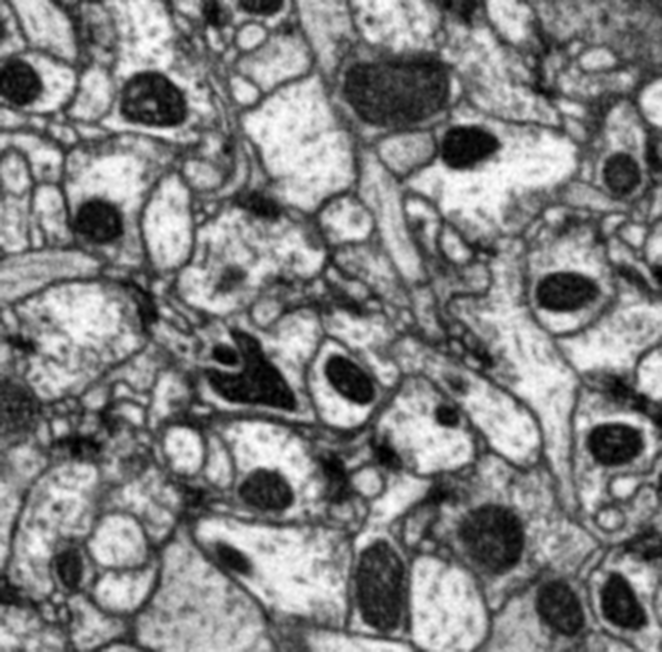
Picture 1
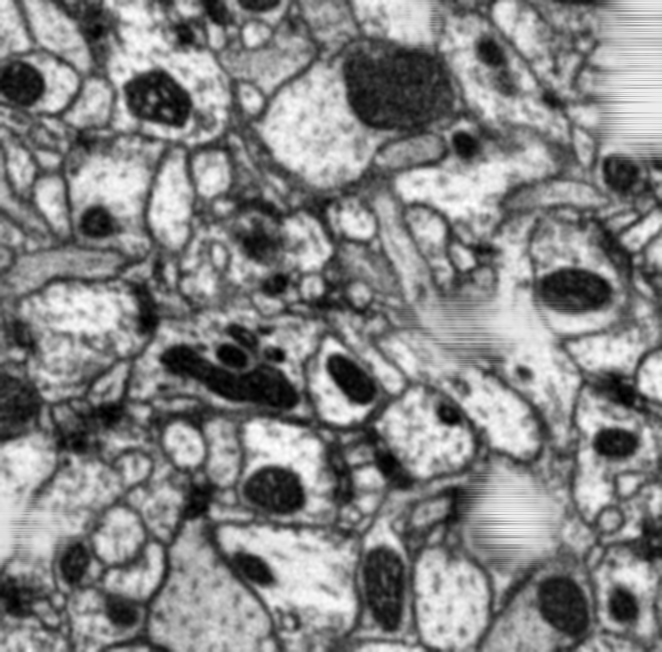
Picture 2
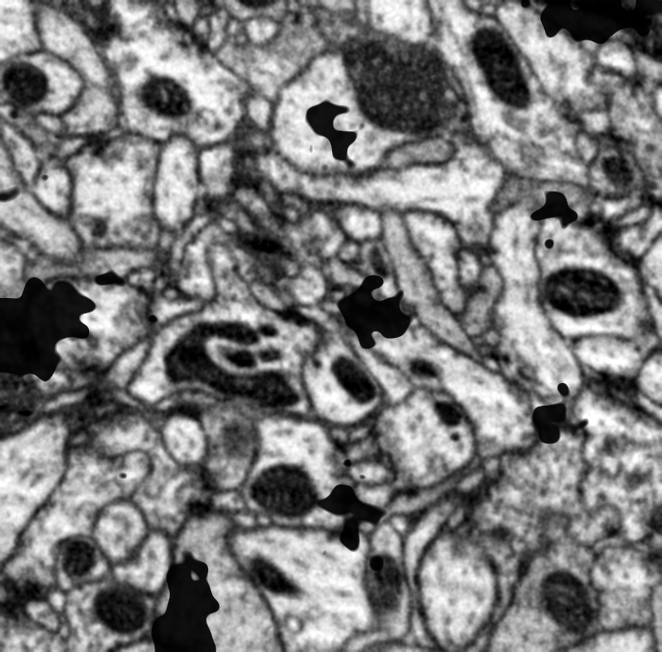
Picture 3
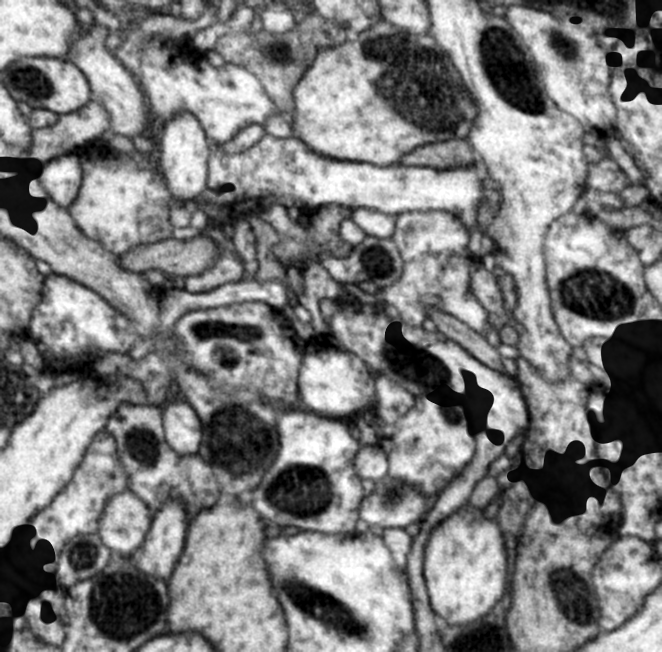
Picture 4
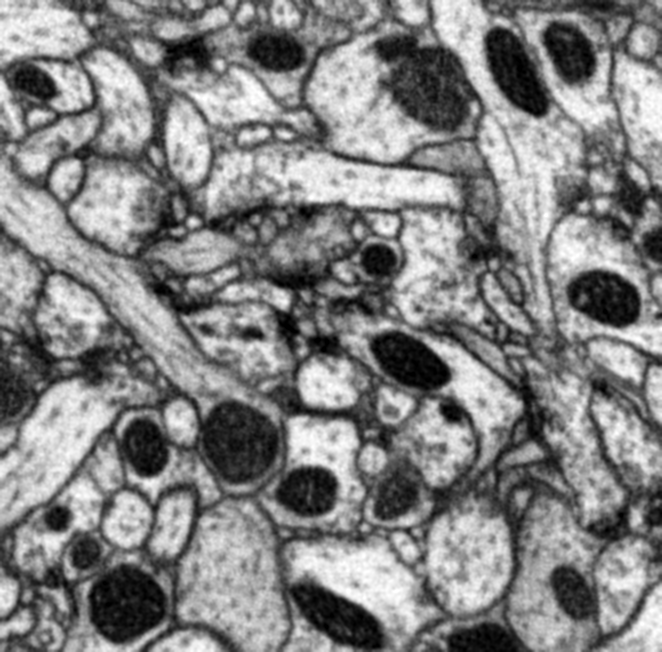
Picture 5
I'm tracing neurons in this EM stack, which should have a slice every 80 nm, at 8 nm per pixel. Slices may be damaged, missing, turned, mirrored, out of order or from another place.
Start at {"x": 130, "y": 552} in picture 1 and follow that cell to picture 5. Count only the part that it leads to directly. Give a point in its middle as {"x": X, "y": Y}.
{"x": 129, "y": 520}

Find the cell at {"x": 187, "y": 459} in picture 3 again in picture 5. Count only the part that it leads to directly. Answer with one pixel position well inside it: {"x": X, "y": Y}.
{"x": 183, "y": 422}

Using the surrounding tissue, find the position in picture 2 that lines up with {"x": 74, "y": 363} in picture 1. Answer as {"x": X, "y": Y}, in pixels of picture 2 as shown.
{"x": 74, "y": 363}

